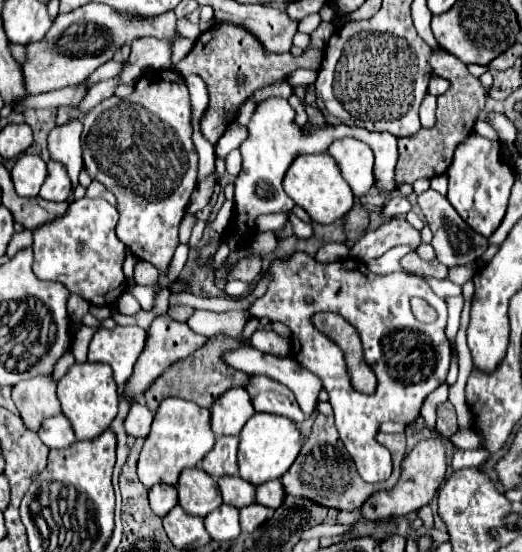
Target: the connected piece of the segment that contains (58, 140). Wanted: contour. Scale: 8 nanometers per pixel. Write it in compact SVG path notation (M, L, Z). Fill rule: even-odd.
M69 120L67 124L53 128L51 134L49 134L51 158L67 164L67 172L71 172L73 188L77 186L77 176L83 168L81 132L83 132L81 120Z

